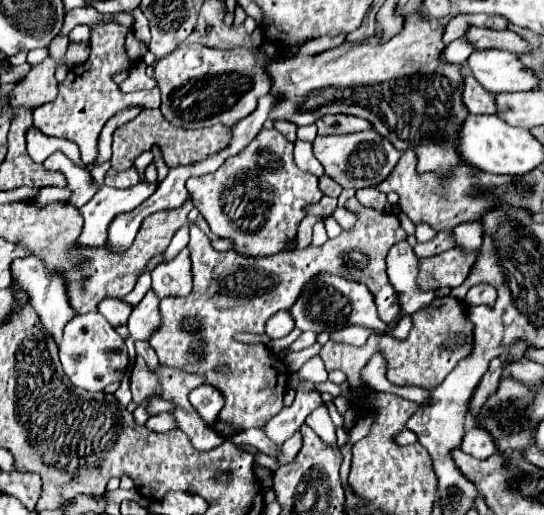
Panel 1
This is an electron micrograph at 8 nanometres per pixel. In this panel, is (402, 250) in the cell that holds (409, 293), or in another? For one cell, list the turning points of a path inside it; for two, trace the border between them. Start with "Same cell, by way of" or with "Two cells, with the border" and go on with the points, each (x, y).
Same cell, by way of (409, 252)

